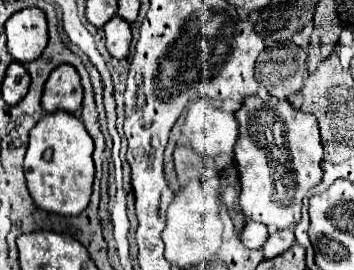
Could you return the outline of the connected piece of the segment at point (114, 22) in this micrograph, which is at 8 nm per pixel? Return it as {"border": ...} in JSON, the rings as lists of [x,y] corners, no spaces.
{"border":[[[114,16],[112,20],[106,22],[104,26],[104,34],[106,34],[106,48],[114,58],[126,58],[128,56],[128,48],[130,48],[130,24],[124,22],[120,16]]]}

